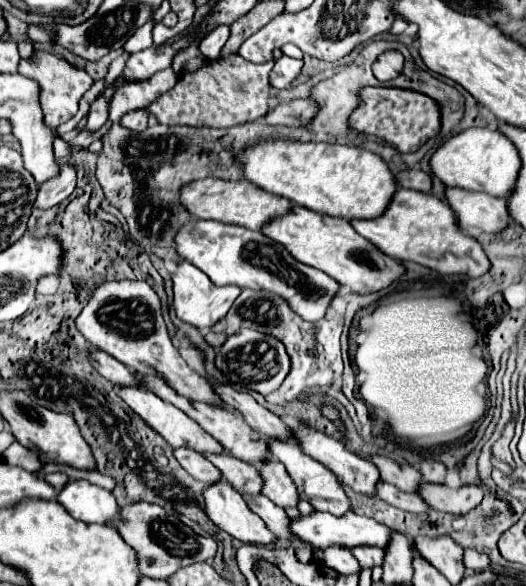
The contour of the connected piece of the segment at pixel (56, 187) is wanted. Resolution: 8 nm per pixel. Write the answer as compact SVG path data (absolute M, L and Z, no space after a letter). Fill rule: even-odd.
M63 163L61 173L49 181L45 181L39 187L39 195L35 201L35 207L49 209L59 205L63 199L67 199L77 183L77 167L73 163Z

